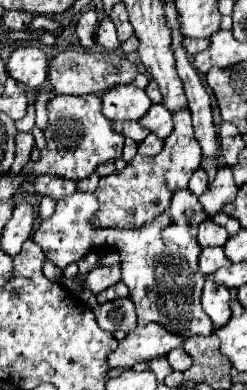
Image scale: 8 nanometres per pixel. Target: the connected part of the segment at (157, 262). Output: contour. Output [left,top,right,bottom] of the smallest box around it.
[33,189,213,339]

